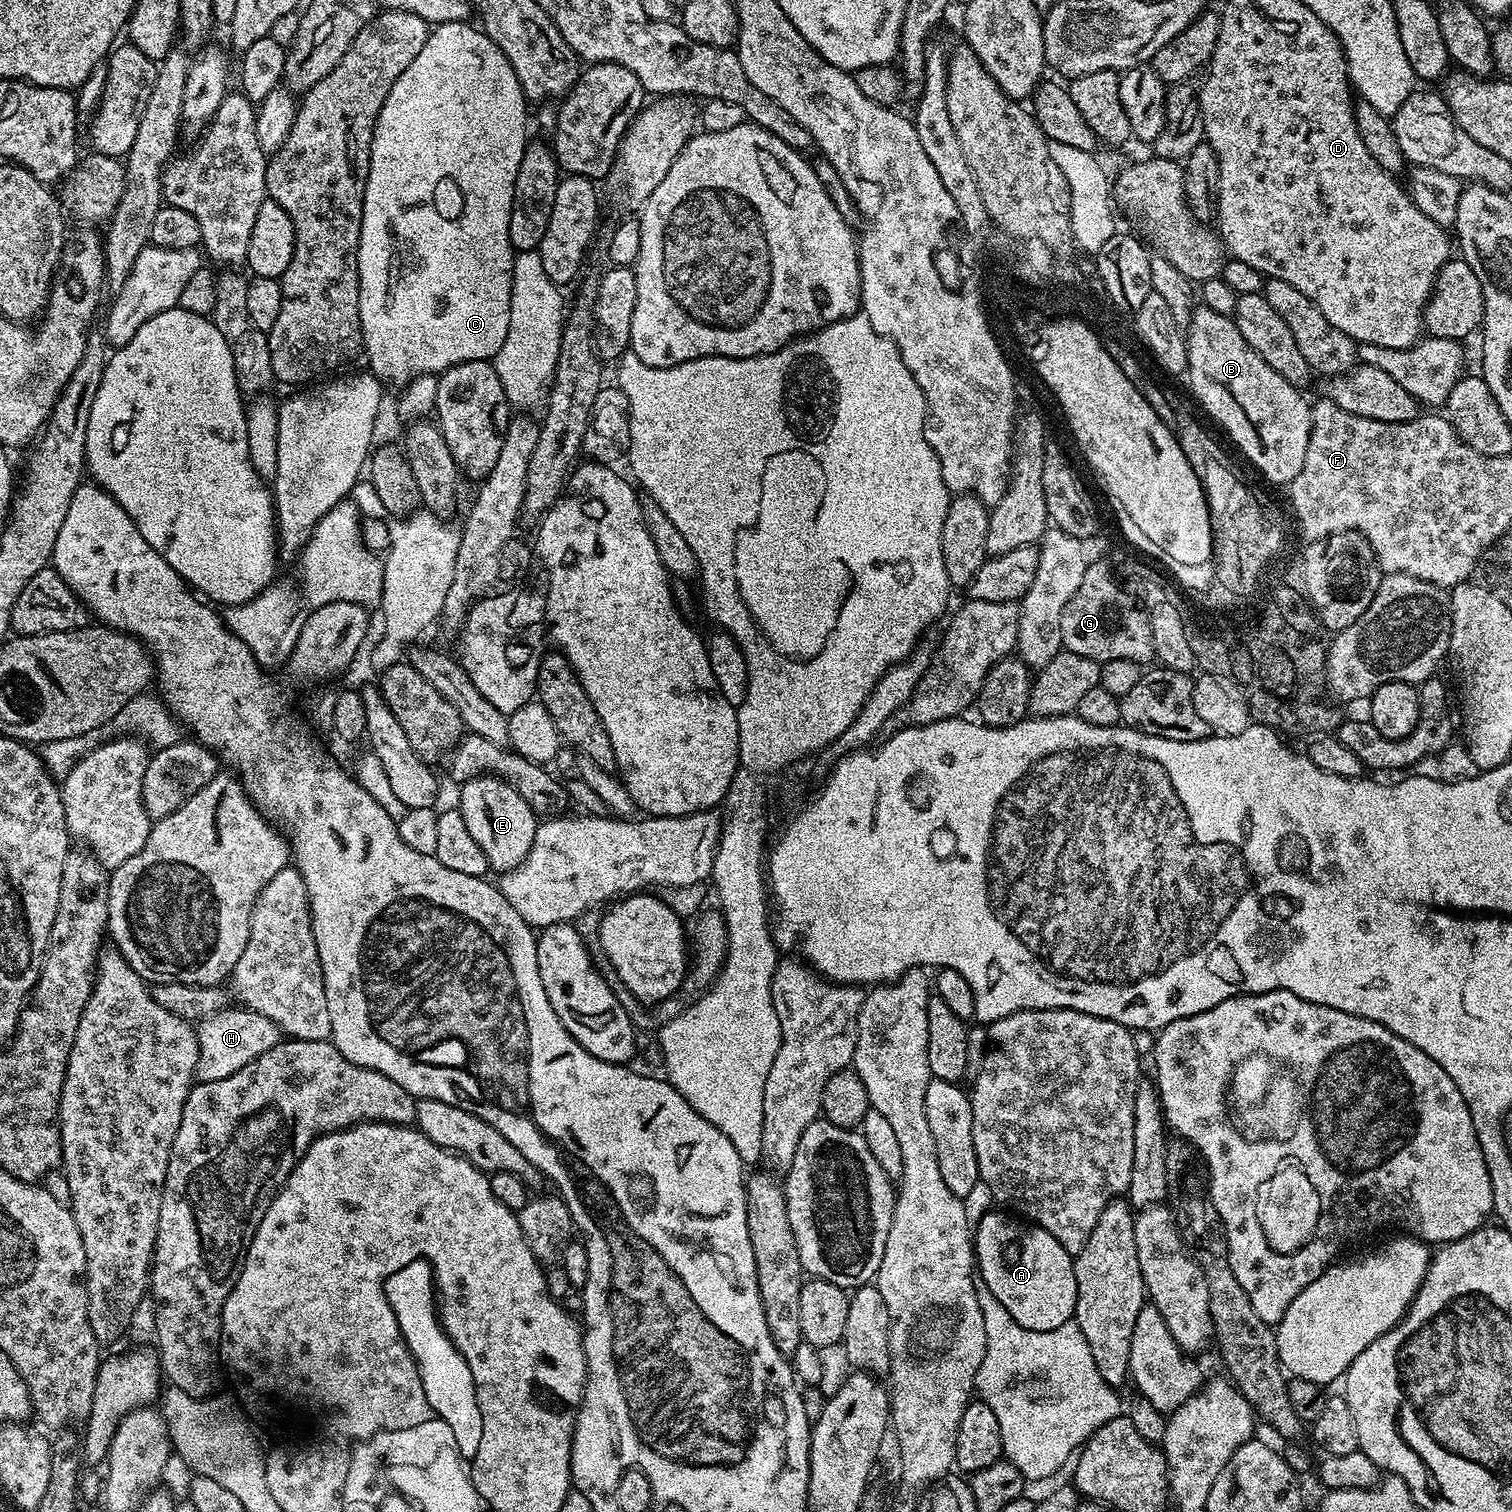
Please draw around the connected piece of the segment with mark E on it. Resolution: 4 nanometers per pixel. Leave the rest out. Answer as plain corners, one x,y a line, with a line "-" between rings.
476,776
459,785
458,791
458,807
466,822
466,830
470,830
474,842
478,842
478,846
482,848
482,854
486,854
489,869
493,873
503,874
517,868
526,858
526,854
530,854
530,846
534,846
538,817
532,807
522,798
522,794
518,794
518,790
511,788
507,780
498,776

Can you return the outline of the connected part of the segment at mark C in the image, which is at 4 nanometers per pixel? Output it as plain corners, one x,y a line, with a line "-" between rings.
450,22
449,24
435,25
429,31
426,38
426,46
422,46
422,51
418,53
418,58
414,58
414,62
410,62
410,66
406,66
406,70
402,70
398,82
394,82
394,86
378,114
376,125
374,126
374,134
372,135
370,166
368,167
364,205
362,206
362,230
360,231
360,245
358,246
358,314
362,322
362,334
364,335
363,351
366,356
368,352
369,365
367,364
367,367
372,375
380,381
381,385
388,386
388,384
393,384
393,389
396,390
410,383
415,376
439,374
450,366
461,364
462,362
491,361
495,357
496,351
502,346
502,342
506,342
506,330
510,326
510,290
512,289
512,261
514,259
514,249
510,242
510,210
512,209
512,199
514,198
514,182
518,178
518,165
522,162
524,147
530,142
530,136
528,136
528,107
530,107
530,104
524,95
518,78
514,74
514,70
510,66
510,62
506,58
506,54
502,54
502,50
498,50
498,46
494,46
492,39
483,30
476,26
471,28
470,25
471,23
468,22
463,24

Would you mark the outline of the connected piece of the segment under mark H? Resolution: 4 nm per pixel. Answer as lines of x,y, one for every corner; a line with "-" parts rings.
243,1006
226,1007
218,1014
199,1021
195,1029
200,1043
196,1080
202,1084
230,1078
230,1074
242,1070
242,1066
254,1062
254,1058
266,1054
266,1050
270,1050
282,1040
280,1027
270,1022
270,1018
257,1012
250,1012

